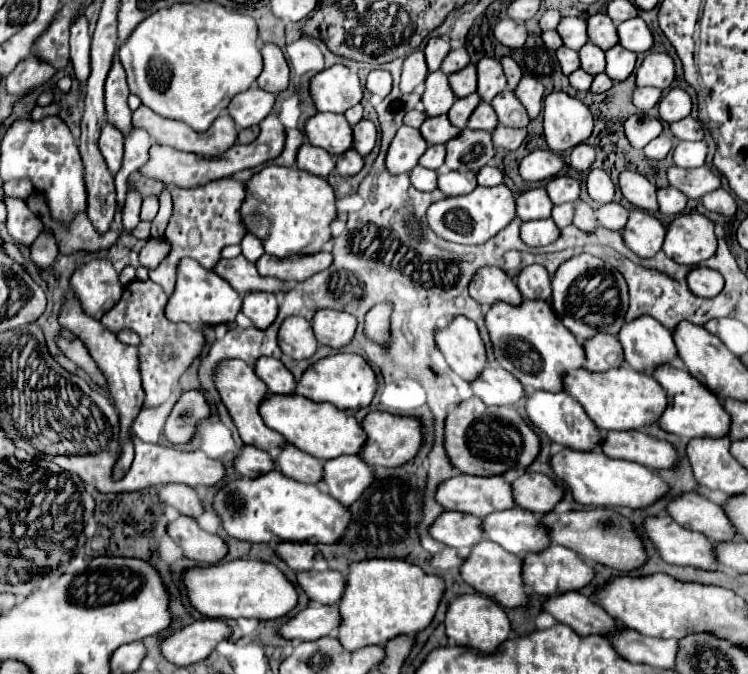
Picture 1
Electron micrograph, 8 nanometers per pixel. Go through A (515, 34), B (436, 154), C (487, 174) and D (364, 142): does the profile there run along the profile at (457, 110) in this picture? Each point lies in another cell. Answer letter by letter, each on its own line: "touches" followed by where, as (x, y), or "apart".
A: apart
B: apart
C: apart
D: apart

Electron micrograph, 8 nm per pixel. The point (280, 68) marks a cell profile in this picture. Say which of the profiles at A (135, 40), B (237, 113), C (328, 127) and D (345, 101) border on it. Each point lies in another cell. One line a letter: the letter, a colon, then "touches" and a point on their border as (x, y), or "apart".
A: touches (262, 63)
B: touches (265, 90)
C: apart
D: apart

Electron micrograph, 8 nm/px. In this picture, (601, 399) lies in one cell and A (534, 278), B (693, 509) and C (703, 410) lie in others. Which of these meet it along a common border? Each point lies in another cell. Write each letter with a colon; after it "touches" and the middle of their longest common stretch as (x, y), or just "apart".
A: apart
B: apart
C: touches (665, 394)

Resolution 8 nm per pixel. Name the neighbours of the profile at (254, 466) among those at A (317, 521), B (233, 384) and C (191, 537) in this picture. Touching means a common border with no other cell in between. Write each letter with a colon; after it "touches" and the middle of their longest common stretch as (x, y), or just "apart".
A: touches (258, 476)
B: touches (260, 448)
C: apart

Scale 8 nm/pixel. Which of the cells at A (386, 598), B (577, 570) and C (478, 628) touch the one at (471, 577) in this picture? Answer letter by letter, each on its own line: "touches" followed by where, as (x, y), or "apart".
A: apart
B: touches (522, 578)
C: touches (490, 598)

